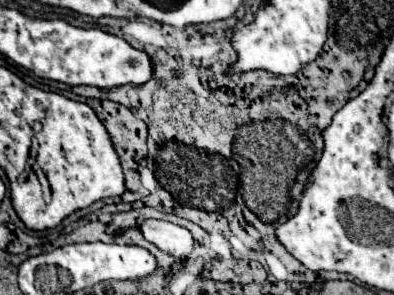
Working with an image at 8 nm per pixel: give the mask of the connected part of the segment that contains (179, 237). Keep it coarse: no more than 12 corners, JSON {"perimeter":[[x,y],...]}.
{"perimeter":[[147,219],[140,230],[173,257],[189,255],[193,235],[185,227]]}

